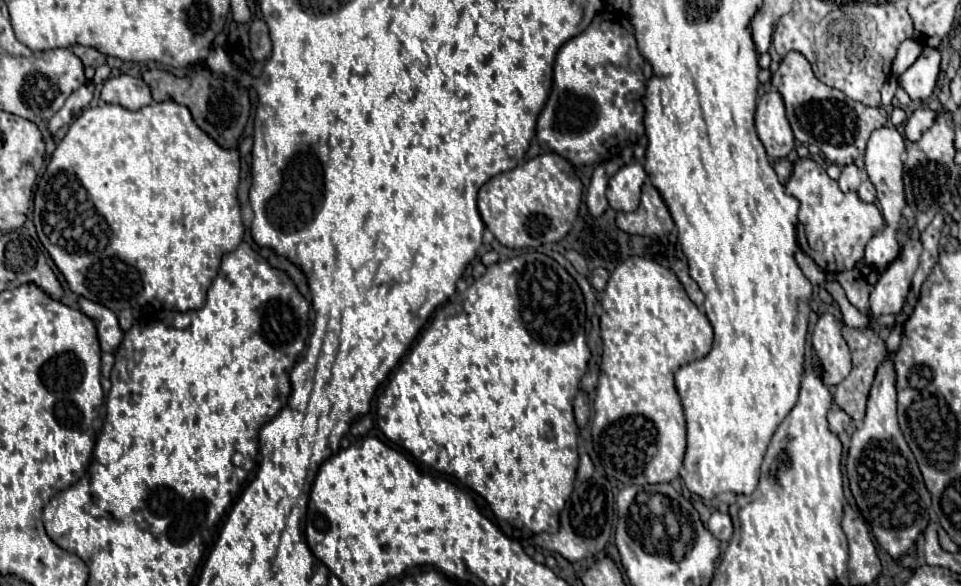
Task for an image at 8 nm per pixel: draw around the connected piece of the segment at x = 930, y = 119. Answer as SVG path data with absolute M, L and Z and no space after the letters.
M917 108L911 118L905 122L905 134L911 142L917 142L921 138L921 134L925 130L929 130L933 126L933 122L937 120L939 112L929 110L929 108Z

